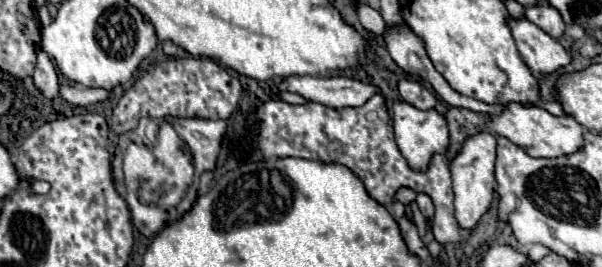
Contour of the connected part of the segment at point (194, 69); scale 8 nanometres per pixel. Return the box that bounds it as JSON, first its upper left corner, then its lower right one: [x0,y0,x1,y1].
[112,57,242,135]

